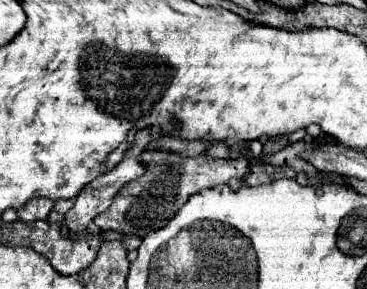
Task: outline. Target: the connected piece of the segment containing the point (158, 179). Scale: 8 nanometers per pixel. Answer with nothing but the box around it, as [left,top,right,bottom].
[94,151,248,237]

